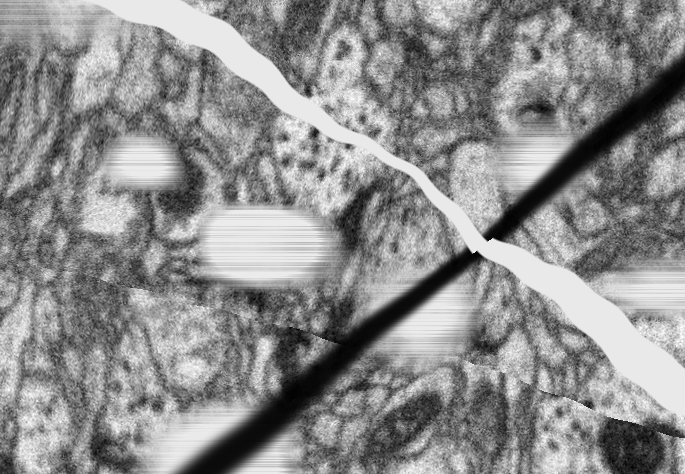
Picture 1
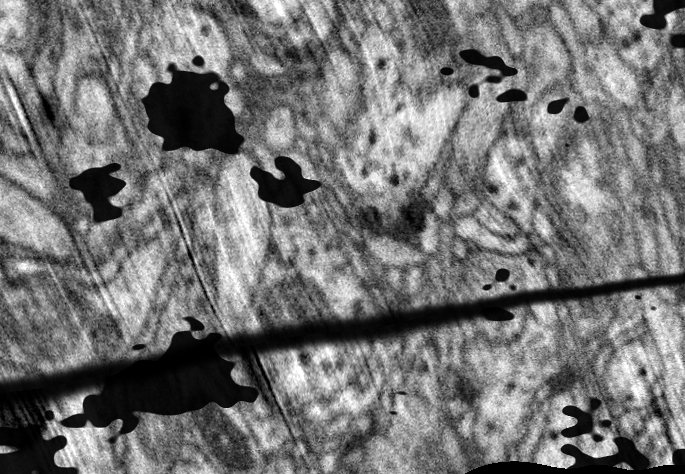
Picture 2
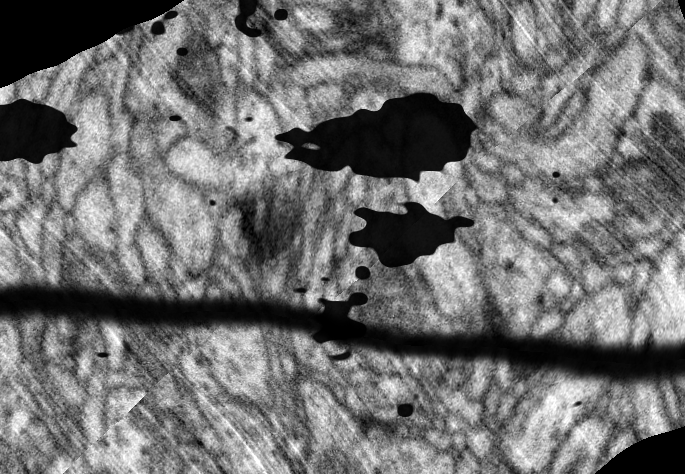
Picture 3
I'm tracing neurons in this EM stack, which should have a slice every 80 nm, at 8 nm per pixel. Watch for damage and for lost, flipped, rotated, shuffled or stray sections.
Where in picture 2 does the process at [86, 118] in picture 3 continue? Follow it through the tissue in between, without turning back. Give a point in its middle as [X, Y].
[545, 55]

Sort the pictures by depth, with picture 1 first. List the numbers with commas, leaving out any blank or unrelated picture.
1, 2, 3

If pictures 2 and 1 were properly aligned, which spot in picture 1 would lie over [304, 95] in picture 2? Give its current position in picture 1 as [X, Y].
[411, 88]

